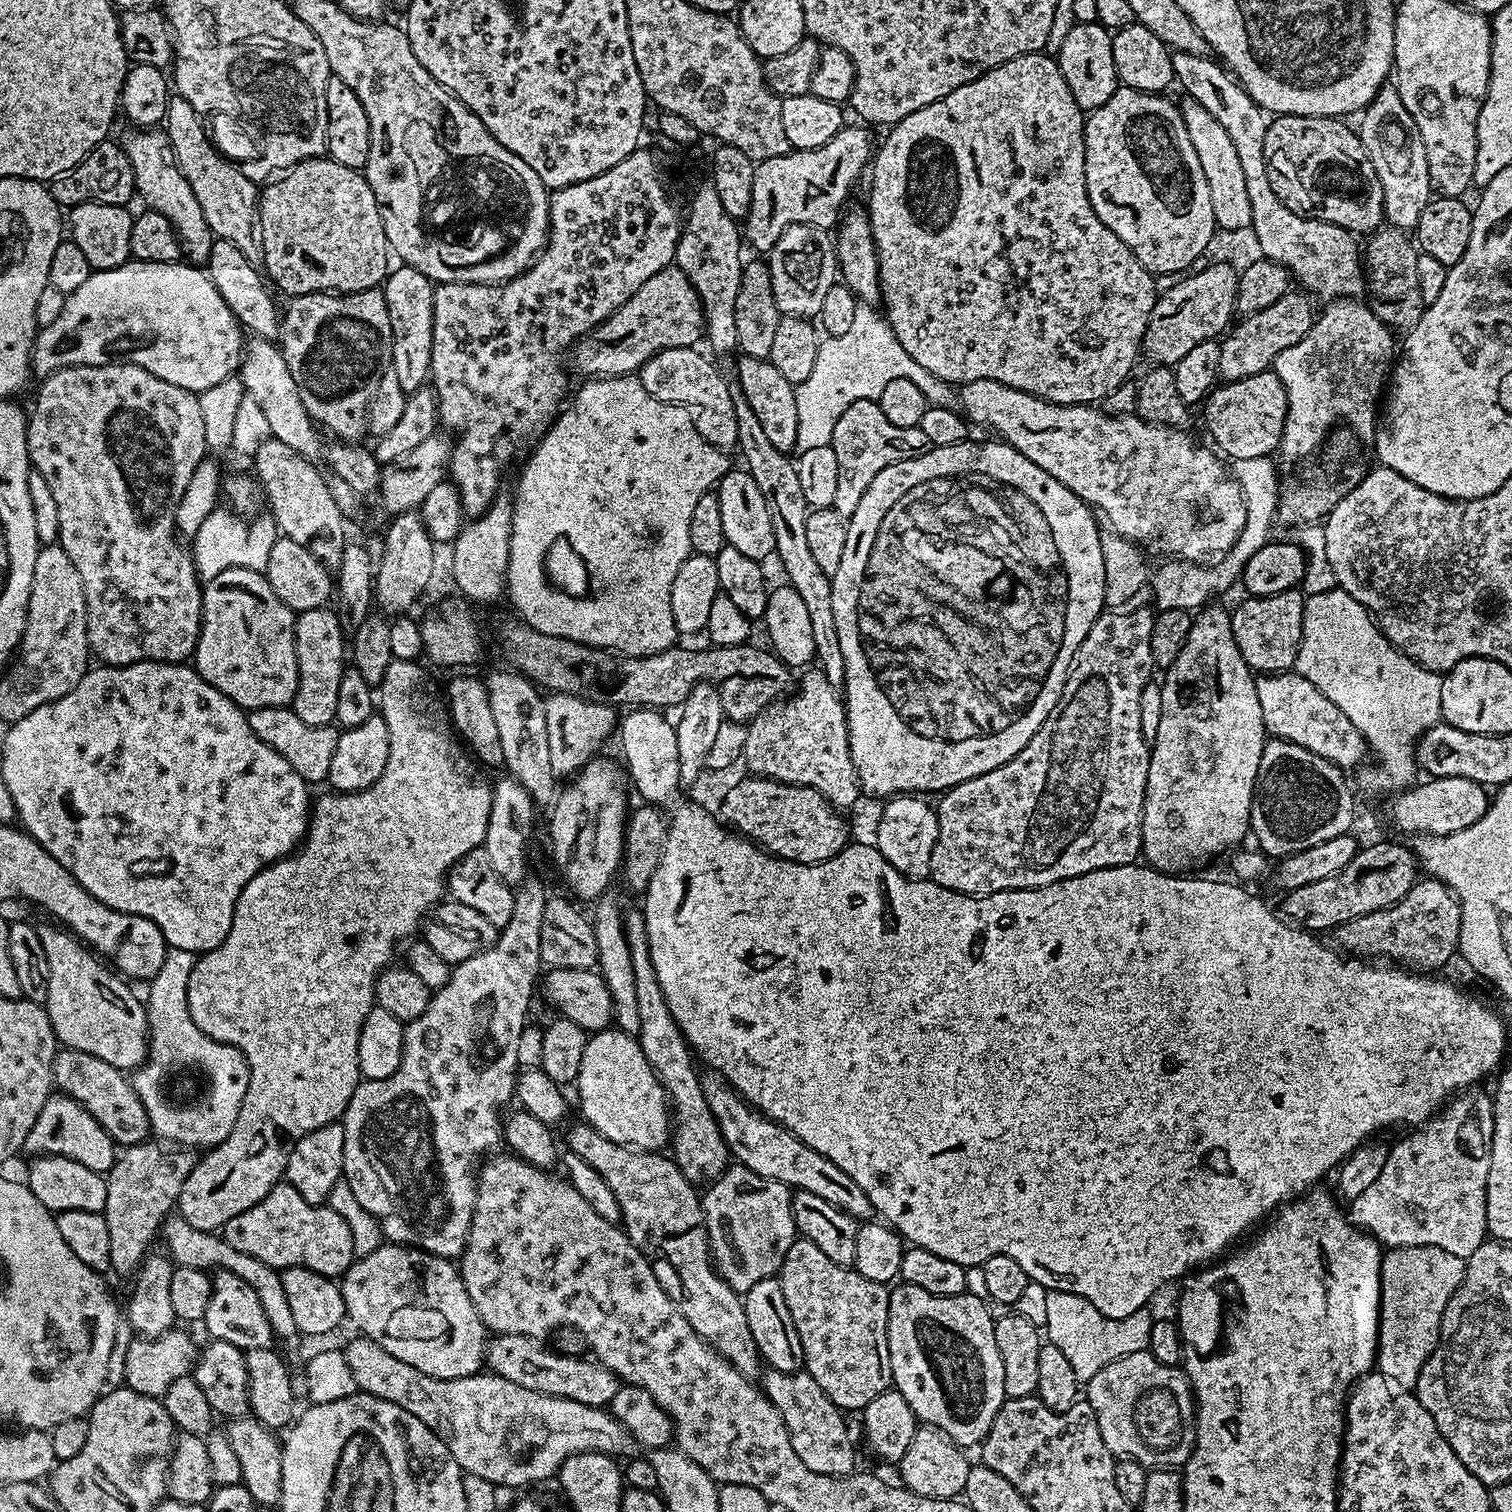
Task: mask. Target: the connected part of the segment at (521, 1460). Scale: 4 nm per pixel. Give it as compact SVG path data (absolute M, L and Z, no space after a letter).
M360 1334L357 1337L357 1340L350 1341L342 1348L346 1366L350 1366L350 1374L354 1374L357 1389L386 1402L394 1402L394 1406L402 1406L402 1410L414 1414L418 1422L422 1422L447 1446L463 1473L478 1474L478 1478L486 1478L486 1482L497 1486L505 1484L508 1488L520 1488L523 1484L536 1484L551 1476L553 1479L559 1473L562 1462L579 1452L601 1452L613 1458L632 1458L637 1455L636 1439L630 1430L626 1430L626 1426L622 1426L622 1422L612 1417L607 1407L595 1408L566 1398L535 1393L491 1370L481 1370L473 1376L453 1380L434 1378L386 1354L382 1346L367 1336Z

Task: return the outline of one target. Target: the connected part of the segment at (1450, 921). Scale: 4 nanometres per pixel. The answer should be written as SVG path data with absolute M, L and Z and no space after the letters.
M1431 878L1417 879L1416 885L1411 888L1406 894L1406 898L1402 898L1398 902L1394 902L1394 906L1390 906L1386 910L1374 910L1374 914L1362 914L1362 918L1354 918L1350 922L1346 922L1342 926L1338 926L1334 929L1334 936L1336 936L1335 943L1339 945L1345 953L1351 954L1357 958L1376 958L1372 956L1381 956L1381 961L1391 962L1396 966L1403 966L1409 970L1440 970L1444 963L1447 962L1451 956L1457 955L1460 947L1460 927L1462 926L1462 910L1460 904L1456 901L1456 895L1451 892L1443 882L1440 880L1433 880Z

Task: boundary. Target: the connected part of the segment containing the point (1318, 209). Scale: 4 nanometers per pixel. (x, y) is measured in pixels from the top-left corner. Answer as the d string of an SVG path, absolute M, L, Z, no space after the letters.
M1276 116L1269 119L1266 166L1274 194L1278 194L1294 214L1330 222L1353 234L1371 234L1385 223L1382 182L1378 182L1374 162L1370 162L1370 154L1366 154L1366 146L1362 146L1359 131L1343 119L1334 116Z

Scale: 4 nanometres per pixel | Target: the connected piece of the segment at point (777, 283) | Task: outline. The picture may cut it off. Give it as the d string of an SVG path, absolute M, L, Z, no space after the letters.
M792 224L774 242L766 261L770 270L771 285L777 308L785 316L819 317L822 301L830 286L838 282L836 246L833 237L825 229L812 224Z

